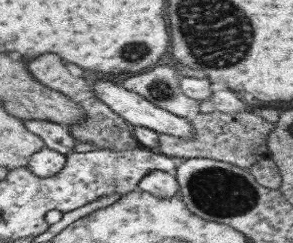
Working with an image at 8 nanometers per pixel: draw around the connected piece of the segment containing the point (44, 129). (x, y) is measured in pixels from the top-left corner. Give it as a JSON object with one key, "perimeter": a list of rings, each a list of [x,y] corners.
{"perimeter":[[[22,120],[27,131],[41,138],[45,148],[53,149],[59,153],[69,155],[73,153],[73,146],[77,142],[66,126],[50,121]]]}

